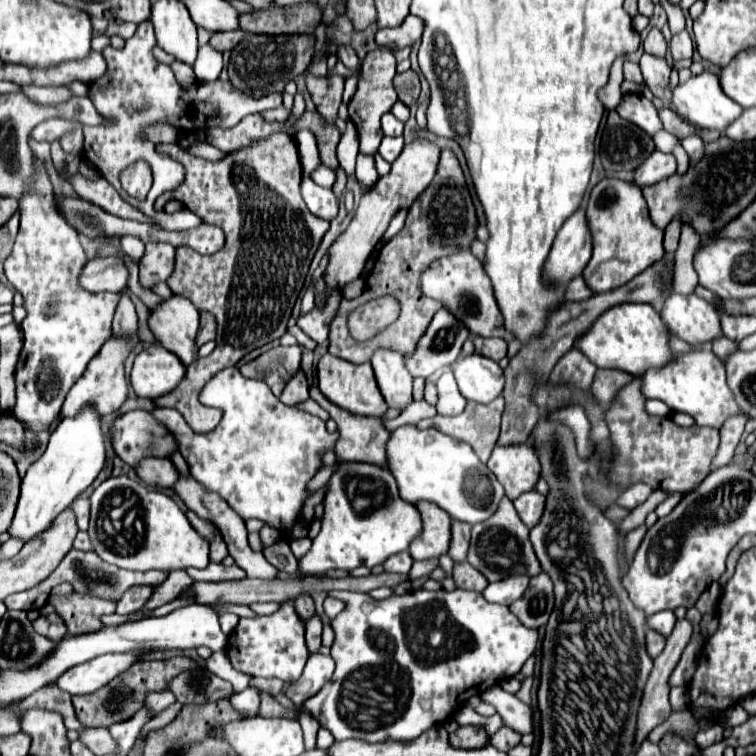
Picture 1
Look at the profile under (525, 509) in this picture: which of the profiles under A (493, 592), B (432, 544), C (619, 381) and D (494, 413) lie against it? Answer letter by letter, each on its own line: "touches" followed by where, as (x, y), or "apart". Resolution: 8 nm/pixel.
A: apart
B: apart
C: apart
D: apart

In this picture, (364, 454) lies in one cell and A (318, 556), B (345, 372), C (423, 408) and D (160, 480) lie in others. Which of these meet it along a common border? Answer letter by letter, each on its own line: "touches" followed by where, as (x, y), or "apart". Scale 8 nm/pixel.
A: touches (363, 462)
B: touches (345, 408)
C: touches (384, 426)
D: apart

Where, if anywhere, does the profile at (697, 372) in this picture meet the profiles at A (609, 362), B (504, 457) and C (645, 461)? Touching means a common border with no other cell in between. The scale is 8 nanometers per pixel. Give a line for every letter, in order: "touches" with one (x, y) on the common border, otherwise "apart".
A: touches (658, 367)
B: apart
C: touches (706, 426)

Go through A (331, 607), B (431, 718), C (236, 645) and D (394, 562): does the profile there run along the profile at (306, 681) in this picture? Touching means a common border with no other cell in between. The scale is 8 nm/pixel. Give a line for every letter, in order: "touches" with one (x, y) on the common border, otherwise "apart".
A: apart
B: touches (325, 683)
C: touches (301, 673)
D: apart

